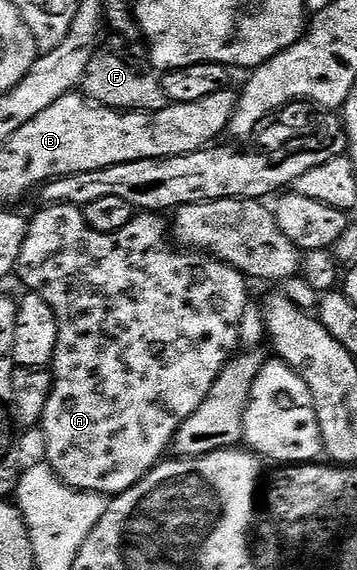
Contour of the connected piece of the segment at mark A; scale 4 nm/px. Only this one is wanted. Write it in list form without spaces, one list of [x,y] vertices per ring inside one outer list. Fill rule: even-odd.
[[[48,204],[39,209],[34,217],[32,215],[29,217],[16,276],[27,284],[25,287],[29,291],[40,294],[40,298],[44,298],[48,306],[52,306],[58,319],[58,337],[52,361],[54,389],[50,391],[48,406],[44,406],[40,425],[42,433],[48,438],[46,463],[68,486],[81,492],[98,492],[104,497],[113,498],[136,486],[136,482],[144,479],[154,469],[155,464],[167,455],[168,449],[174,443],[176,430],[180,430],[183,422],[192,418],[196,410],[200,410],[208,390],[212,390],[216,378],[229,364],[230,357],[239,351],[240,318],[244,318],[244,310],[248,307],[246,300],[248,280],[222,260],[215,260],[213,256],[197,250],[183,250],[171,243],[168,239],[168,220],[165,215],[139,211],[134,220],[128,222],[128,226],[124,226],[124,230],[109,236],[89,228],[86,224],[85,211],[77,204]]]

